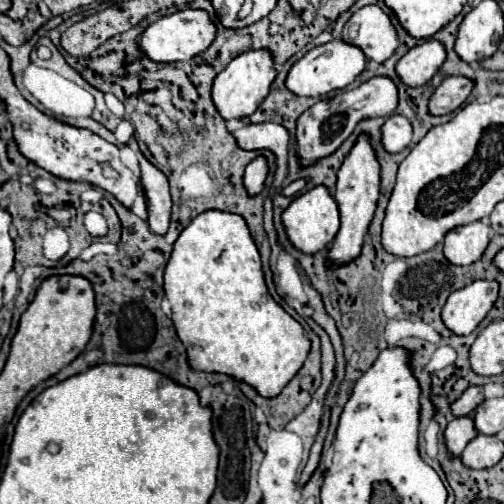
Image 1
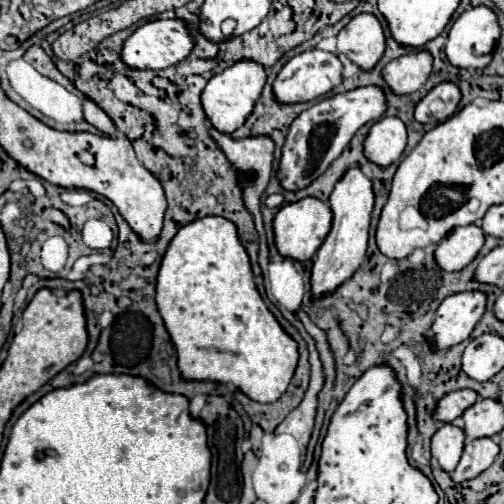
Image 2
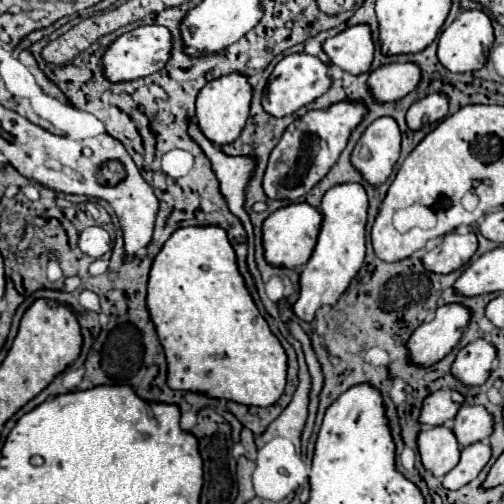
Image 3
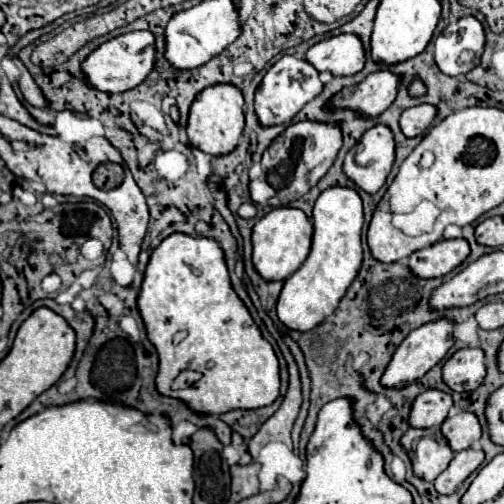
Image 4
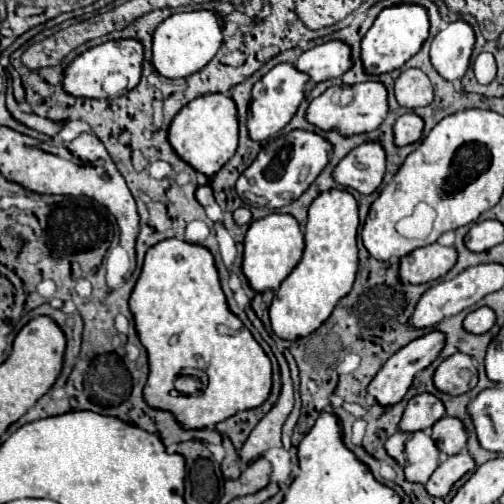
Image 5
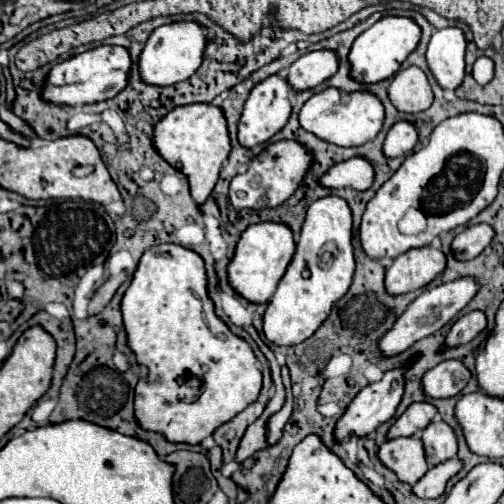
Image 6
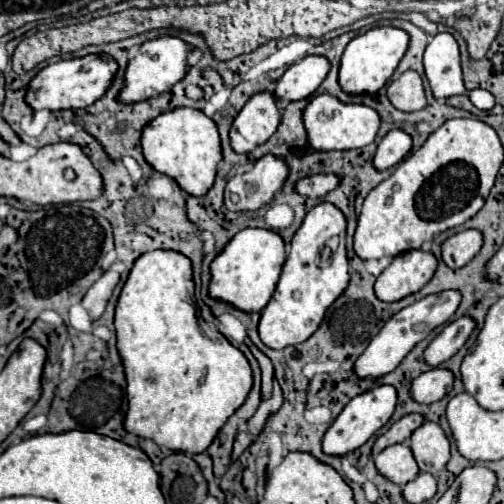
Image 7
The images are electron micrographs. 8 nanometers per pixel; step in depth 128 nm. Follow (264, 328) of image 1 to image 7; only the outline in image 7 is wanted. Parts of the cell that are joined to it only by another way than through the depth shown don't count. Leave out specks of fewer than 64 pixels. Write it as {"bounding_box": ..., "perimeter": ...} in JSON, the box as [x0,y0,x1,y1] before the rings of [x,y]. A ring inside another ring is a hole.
{"bounding_box":[116,250,254,454],"perimeter":[[[152,250],[142,254],[120,292],[116,304],[116,336],[118,352],[126,368],[126,394],[128,394],[128,414],[124,428],[128,432],[150,438],[158,446],[164,444],[170,450],[180,450],[184,454],[204,452],[226,420],[244,404],[248,392],[252,390],[254,378],[246,356],[230,344],[228,338],[216,332],[214,340],[208,338],[198,322],[198,308],[194,304],[194,280],[192,262],[174,250]]]}

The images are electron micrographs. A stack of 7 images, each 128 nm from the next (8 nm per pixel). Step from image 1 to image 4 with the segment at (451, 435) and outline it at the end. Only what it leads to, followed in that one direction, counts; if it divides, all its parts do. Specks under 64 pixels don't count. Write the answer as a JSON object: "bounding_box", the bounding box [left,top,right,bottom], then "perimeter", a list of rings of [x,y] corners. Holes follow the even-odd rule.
{"bounding_box":[400,426,454,482],"perimeter":[[[436,426],[424,430],[412,428],[402,436],[400,442],[412,460],[414,474],[428,482],[436,480],[438,474],[442,474],[454,458],[448,440]]]}

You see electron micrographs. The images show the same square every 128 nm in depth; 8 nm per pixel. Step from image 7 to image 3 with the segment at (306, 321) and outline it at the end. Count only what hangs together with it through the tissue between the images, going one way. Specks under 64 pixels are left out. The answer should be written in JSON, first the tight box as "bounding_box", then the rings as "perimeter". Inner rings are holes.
{"bounding_box":[294,184,368,320],"perimeter":[[[338,184],[332,186],[320,208],[324,220],[318,236],[318,244],[300,274],[300,298],[294,304],[294,314],[302,320],[314,320],[314,314],[324,304],[336,304],[344,294],[352,278],[358,274],[366,252],[366,218],[368,218],[368,196],[362,184]]]}

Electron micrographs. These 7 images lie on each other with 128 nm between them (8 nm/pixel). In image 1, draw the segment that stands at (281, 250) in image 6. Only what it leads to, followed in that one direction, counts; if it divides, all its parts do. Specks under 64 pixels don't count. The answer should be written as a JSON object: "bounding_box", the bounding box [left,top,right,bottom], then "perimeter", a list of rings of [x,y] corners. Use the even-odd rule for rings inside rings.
{"bounding_box":[282,186,340,254],"perimeter":[[[314,186],[306,194],[300,194],[292,200],[292,204],[284,210],[282,222],[286,226],[290,242],[304,254],[314,254],[326,250],[340,230],[340,210],[326,186]]]}

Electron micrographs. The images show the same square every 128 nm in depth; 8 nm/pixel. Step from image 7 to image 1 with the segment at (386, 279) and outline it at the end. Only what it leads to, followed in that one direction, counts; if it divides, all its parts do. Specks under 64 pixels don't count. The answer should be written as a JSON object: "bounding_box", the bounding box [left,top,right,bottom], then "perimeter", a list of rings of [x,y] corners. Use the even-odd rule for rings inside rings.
{"bounding_box":[444,220,490,266],"perimeter":[[[482,220],[454,228],[444,238],[444,256],[456,266],[476,262],[490,242],[490,226]]]}

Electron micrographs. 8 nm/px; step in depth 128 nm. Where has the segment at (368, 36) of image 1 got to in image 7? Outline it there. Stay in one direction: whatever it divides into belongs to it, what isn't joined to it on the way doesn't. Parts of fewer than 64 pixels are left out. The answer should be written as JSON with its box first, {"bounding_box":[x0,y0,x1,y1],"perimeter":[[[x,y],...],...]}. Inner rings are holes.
{"bounding_box":[274,56,330,102],"perimeter":[[[306,56],[282,74],[274,92],[280,100],[290,102],[308,98],[324,82],[328,70],[330,62],[326,56]]]}

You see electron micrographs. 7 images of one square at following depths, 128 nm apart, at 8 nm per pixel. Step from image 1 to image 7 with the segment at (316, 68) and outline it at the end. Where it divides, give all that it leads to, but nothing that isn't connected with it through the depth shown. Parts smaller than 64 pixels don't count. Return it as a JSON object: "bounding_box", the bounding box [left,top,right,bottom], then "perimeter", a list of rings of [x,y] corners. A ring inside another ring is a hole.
{"bounding_box":[230,92,282,152],"perimeter":[[[272,92],[254,94],[240,114],[236,116],[230,130],[230,144],[236,152],[252,152],[256,146],[264,144],[280,126],[282,114],[278,108],[278,98]]]}

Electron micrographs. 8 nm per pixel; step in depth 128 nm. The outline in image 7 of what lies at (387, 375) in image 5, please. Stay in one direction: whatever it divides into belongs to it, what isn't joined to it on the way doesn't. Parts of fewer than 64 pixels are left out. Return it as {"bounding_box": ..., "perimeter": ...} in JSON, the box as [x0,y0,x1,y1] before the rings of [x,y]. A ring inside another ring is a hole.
{"bounding_box":[324,384,396,456],"perimeter":[[[382,384],[382,386],[374,386],[368,392],[358,394],[356,398],[352,398],[346,408],[338,414],[338,418],[332,422],[332,426],[328,428],[326,436],[324,436],[324,452],[328,454],[336,454],[336,456],[344,456],[356,448],[360,448],[376,430],[380,430],[394,414],[396,408],[396,388],[390,384]]]}

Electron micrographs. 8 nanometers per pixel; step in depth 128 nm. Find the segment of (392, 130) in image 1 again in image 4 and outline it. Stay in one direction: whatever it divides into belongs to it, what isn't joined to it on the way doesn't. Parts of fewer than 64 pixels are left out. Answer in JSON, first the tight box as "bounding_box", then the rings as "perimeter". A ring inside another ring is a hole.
{"bounding_box":[344,124,394,192],"perimeter":[[[376,124],[364,132],[344,160],[344,174],[364,192],[378,192],[394,164],[394,134],[388,126]]]}

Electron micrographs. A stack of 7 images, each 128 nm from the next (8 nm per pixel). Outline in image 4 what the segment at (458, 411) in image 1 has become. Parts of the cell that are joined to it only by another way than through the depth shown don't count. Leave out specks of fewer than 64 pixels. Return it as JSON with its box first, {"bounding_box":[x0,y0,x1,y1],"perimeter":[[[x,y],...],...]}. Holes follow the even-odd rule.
{"bounding_box":[410,390,454,428],"perimeter":[[[440,390],[422,392],[412,404],[410,426],[414,426],[414,428],[442,426],[452,404],[454,404],[452,396],[446,394],[446,392],[440,392]]]}

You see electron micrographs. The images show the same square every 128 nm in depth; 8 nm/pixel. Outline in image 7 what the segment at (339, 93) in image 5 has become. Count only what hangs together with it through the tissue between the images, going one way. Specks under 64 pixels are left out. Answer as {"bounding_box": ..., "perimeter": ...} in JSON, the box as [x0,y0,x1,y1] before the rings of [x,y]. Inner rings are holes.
{"bounding_box":[304,94,380,150],"perimeter":[[[316,94],[304,108],[304,126],[314,150],[352,150],[374,142],[380,128],[380,116],[366,104],[344,104],[332,94]]]}

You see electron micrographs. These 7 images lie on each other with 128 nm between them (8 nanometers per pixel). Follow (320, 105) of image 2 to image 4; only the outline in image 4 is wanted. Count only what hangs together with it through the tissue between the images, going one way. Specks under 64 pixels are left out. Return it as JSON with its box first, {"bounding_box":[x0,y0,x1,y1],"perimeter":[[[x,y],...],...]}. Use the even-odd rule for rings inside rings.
{"bounding_box":[250,120,342,206],"perimeter":[[[302,120],[290,124],[264,152],[262,174],[250,182],[250,196],[262,206],[286,206],[304,196],[334,164],[338,150],[342,148],[340,124]]]}

